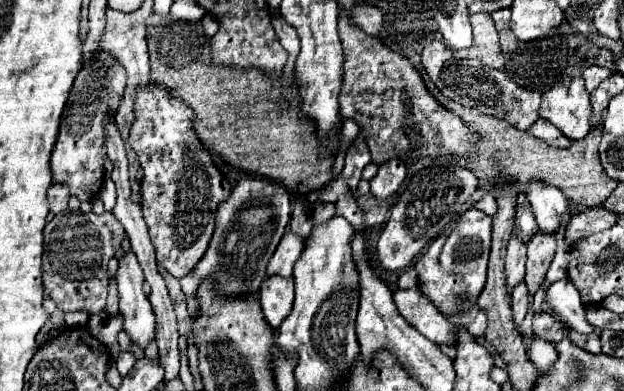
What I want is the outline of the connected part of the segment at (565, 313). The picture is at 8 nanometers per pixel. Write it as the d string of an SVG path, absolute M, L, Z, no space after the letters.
M568 277L554 281L552 285L546 287L544 303L548 303L568 323L570 331L576 331L576 333L592 333L594 331L594 327L584 317L586 307L582 305L580 293Z

